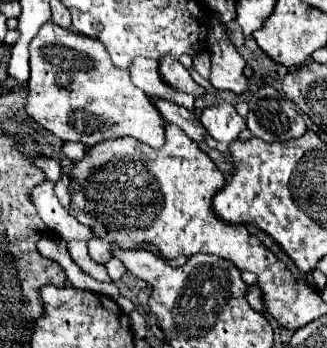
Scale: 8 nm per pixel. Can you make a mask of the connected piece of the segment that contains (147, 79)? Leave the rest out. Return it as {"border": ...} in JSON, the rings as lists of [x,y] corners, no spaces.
{"border":[[[138,57],[138,61],[134,61],[130,73],[132,73],[132,83],[136,87],[140,87],[146,95],[168,99],[172,103],[184,105],[186,109],[194,107],[194,97],[190,93],[184,93],[180,89],[174,89],[172,85],[166,85],[166,81],[160,75],[158,61],[146,59],[146,57]]]}

